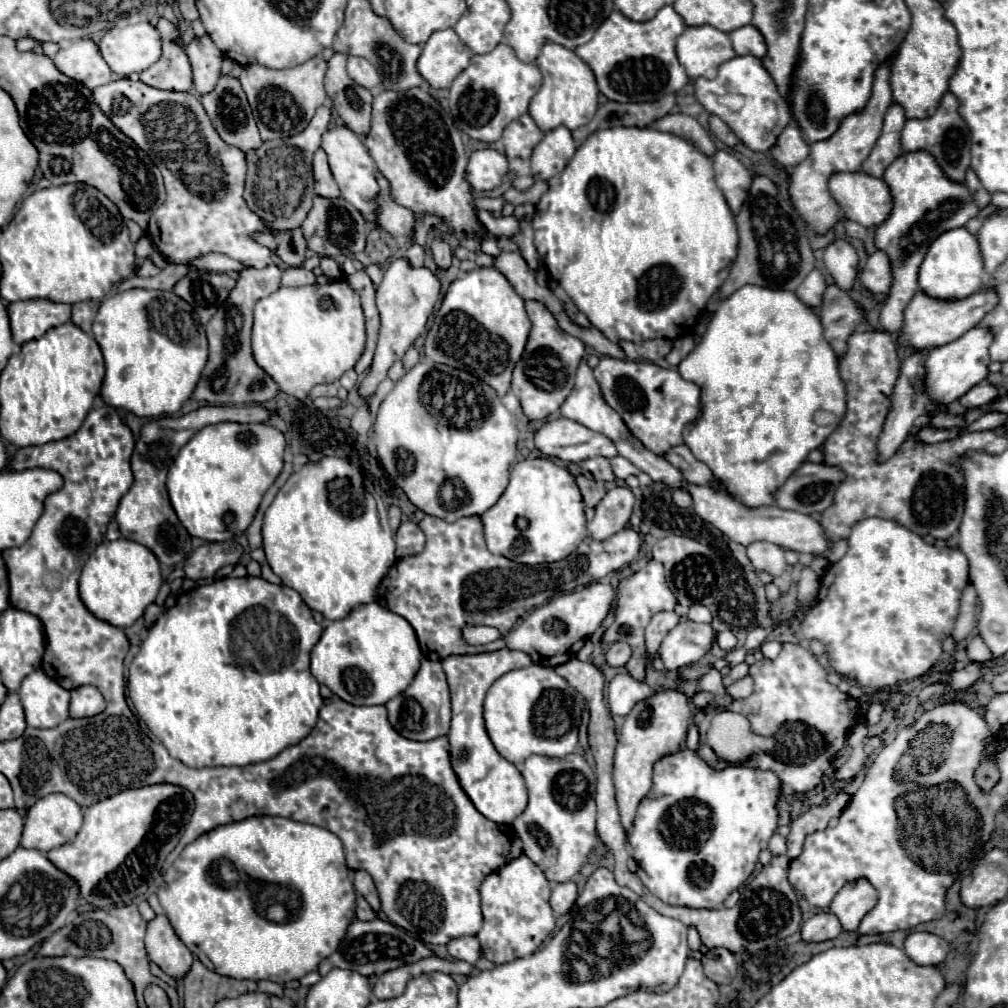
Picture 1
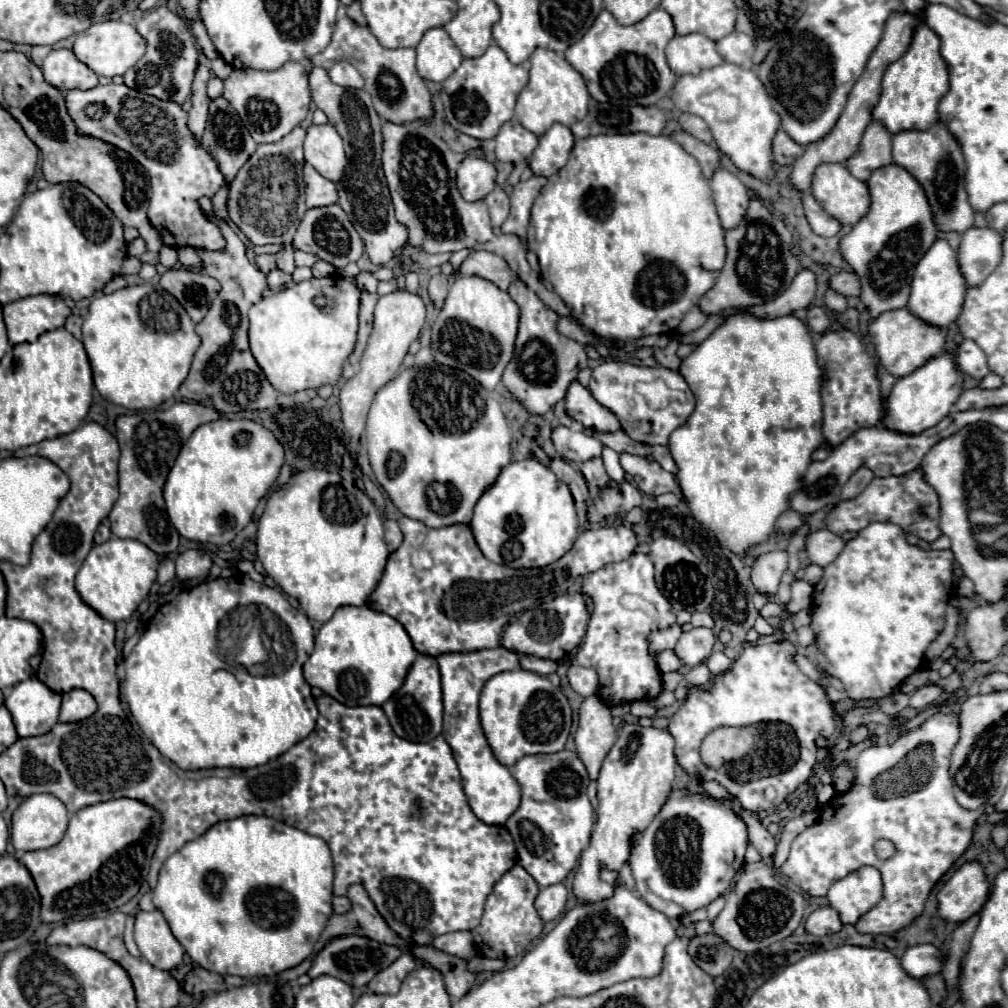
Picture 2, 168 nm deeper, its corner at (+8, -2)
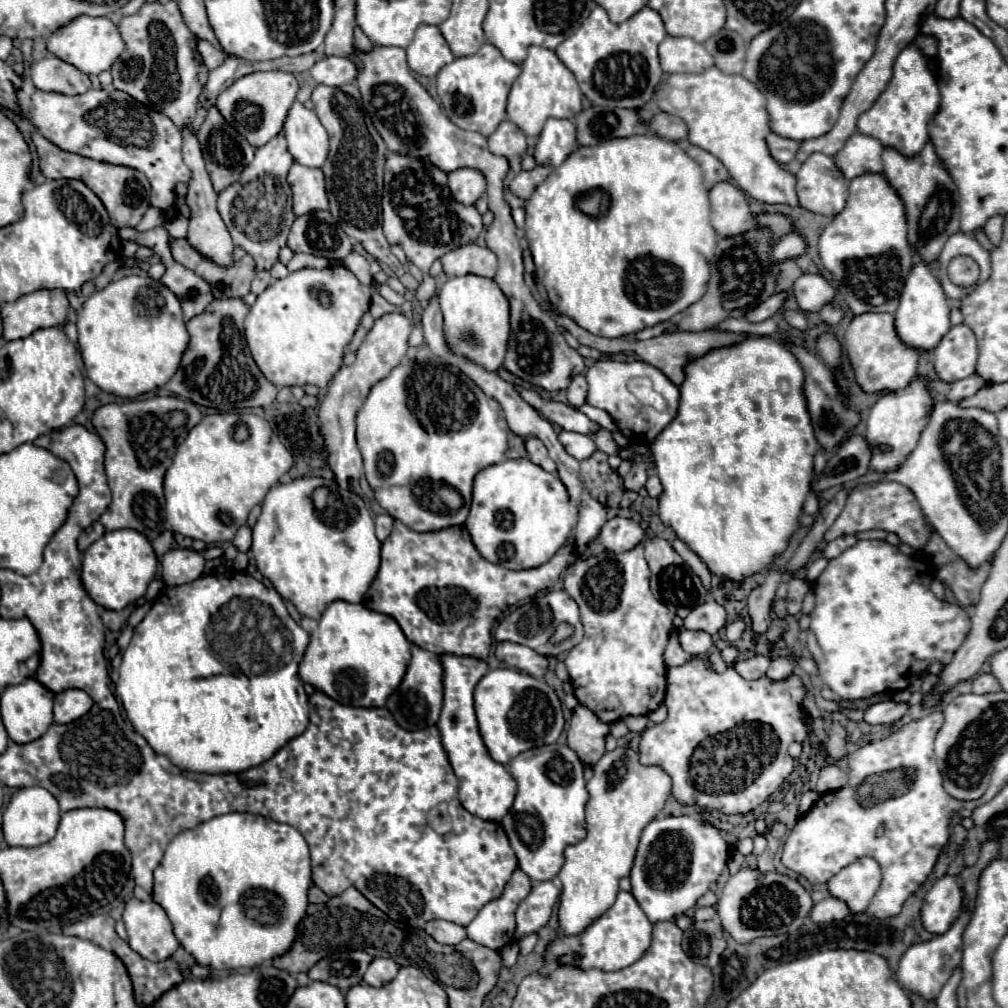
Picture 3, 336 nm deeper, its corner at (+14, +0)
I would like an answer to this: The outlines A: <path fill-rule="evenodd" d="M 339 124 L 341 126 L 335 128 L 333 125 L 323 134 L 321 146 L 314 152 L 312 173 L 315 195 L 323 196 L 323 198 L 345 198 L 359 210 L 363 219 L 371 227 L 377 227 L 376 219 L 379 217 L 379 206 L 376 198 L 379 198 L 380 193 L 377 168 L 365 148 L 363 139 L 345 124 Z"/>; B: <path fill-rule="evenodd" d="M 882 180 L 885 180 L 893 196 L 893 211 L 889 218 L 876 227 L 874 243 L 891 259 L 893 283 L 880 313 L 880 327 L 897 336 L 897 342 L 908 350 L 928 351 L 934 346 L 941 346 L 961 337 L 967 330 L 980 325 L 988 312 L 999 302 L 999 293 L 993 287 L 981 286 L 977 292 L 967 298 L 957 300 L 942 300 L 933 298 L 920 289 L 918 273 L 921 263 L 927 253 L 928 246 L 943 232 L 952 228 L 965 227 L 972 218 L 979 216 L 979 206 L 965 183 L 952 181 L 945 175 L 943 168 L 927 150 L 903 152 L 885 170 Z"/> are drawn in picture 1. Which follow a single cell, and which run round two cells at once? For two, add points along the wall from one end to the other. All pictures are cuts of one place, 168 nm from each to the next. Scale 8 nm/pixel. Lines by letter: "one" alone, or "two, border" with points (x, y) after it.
A: two, border (320, 146), (327, 156), (328, 166), (334, 181), (338, 185), (340, 196)
B: two, border (919, 288), (904, 307), (902, 328), (898, 336)

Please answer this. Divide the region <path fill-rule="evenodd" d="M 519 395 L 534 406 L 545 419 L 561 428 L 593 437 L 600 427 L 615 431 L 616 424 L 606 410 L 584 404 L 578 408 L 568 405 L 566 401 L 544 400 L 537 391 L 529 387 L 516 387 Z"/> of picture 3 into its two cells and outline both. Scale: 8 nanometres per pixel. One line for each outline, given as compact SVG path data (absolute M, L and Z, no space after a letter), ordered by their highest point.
M517 386L516 389L525 401L534 406L552 424L559 425L567 431L577 432L590 437L593 437L600 430L600 426L596 422L582 414L578 408L568 405L566 401L563 401L563 404L561 404L561 402L556 402L556 399L551 401L544 400L537 391L527 386Z
M584 404L584 406L579 407L579 411L589 417L590 420L593 420L593 422L596 422L600 427L613 431L616 430L616 424L606 410Z

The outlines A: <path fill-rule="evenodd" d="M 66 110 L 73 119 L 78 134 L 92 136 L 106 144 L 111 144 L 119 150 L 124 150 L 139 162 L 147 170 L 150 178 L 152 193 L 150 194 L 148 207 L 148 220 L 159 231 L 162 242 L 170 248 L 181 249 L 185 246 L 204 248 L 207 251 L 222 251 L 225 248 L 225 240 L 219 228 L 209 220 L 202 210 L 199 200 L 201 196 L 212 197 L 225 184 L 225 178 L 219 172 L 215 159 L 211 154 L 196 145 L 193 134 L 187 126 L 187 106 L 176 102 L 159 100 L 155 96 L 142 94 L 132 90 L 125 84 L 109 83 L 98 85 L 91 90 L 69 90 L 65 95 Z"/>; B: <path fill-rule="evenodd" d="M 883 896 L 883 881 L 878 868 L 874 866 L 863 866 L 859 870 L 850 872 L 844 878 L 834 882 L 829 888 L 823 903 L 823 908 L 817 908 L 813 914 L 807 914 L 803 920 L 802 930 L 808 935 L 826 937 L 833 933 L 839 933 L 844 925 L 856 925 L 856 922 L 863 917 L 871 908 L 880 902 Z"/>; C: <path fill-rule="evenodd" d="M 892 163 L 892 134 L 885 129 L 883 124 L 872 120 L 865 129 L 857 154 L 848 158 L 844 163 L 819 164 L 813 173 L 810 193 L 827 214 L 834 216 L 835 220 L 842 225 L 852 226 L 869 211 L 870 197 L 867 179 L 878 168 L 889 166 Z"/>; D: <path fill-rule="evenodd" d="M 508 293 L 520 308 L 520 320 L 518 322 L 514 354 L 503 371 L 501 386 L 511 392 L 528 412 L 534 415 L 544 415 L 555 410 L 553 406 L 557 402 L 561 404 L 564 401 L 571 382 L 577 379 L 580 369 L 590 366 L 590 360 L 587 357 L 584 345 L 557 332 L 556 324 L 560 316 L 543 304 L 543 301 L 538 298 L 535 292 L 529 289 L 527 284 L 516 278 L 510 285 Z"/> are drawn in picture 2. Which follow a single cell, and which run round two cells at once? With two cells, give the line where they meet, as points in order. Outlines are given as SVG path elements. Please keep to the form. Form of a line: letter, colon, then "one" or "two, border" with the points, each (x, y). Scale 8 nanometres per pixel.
A: one
B: two, border (825, 903), (829, 904), (837, 912), (839, 919), (844, 924)
C: two, border (844, 162), (844, 165), (853, 175), (865, 182)
D: one

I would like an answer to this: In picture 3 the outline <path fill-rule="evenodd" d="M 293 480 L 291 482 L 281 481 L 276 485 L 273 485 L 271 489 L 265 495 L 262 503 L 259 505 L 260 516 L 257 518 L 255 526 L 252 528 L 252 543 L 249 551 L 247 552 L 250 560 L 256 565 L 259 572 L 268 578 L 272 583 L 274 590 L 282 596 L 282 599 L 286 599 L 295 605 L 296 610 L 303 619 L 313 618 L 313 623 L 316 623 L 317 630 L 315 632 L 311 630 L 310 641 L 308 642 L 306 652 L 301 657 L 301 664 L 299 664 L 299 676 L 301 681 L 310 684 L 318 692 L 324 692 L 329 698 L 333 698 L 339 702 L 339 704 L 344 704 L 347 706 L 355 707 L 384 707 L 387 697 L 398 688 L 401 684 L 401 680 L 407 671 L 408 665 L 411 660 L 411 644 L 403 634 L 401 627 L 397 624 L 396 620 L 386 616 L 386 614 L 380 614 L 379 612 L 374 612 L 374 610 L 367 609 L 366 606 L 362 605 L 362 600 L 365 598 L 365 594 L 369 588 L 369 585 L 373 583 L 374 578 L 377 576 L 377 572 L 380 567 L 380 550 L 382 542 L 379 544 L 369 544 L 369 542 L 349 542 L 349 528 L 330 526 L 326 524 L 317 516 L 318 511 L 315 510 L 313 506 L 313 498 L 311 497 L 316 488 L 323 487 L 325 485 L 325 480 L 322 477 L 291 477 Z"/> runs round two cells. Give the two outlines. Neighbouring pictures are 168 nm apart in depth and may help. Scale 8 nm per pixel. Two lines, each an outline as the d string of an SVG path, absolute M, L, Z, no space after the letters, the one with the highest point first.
M291 477L291 482L281 481L273 485L265 495L259 505L260 516L257 518L255 526L252 528L252 543L247 552L250 560L256 565L259 572L268 578L274 590L295 605L296 610L303 619L313 618L313 623L320 620L327 605L344 600L344 602L362 603L369 585L380 567L380 550L382 542L379 544L369 544L369 542L349 542L349 528L330 526L317 516L318 511L313 506L311 497L316 488L323 487L325 480L322 477Z
M336 600L327 605L315 626L317 630L311 630L306 652L300 660L298 672L301 681L310 684L318 692L324 692L339 704L364 708L384 707L387 697L401 684L412 657L412 645L397 621L386 614L367 609L362 603L350 604Z

